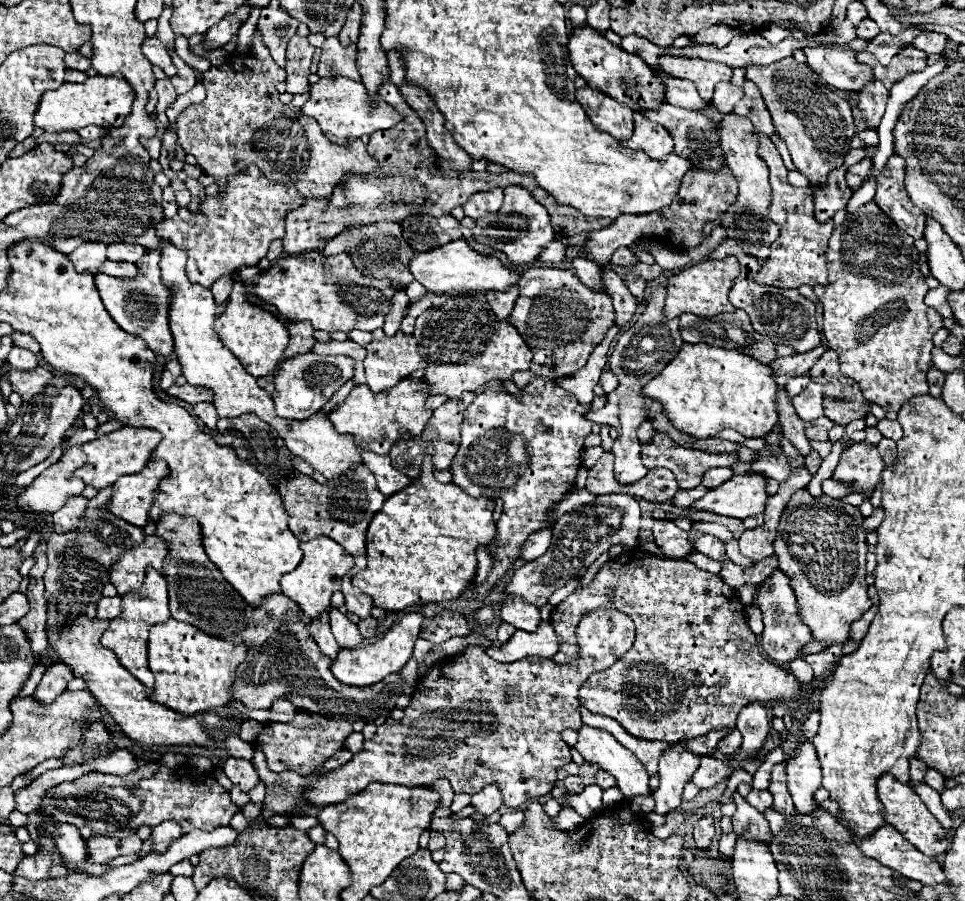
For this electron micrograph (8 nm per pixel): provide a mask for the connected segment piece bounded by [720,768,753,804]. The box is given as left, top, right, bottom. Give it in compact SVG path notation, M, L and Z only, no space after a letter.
M737 768L733 771L728 778L727 787L720 799L720 804L725 804L732 797L733 793L737 790L738 784L748 783L752 785L753 777L742 768Z

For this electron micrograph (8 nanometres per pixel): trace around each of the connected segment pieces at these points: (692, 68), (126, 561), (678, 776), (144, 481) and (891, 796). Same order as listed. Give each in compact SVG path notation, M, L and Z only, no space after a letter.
M664 54L658 62L666 74L692 80L704 100L712 98L714 86L718 82L732 78L732 68L728 64L720 64L720 62L712 62L712 60Z
M146 536L140 546L126 550L110 568L110 582L116 586L118 594L140 590L146 566L162 570L166 552L168 544L158 536Z
M670 748L660 756L660 786L652 792L656 800L656 814L668 814L682 802L682 790L688 778L698 770L700 756L682 748Z
M150 460L142 472L122 476L112 484L110 512L134 526L148 522L154 490L162 478L168 476L168 464Z
M884 774L878 780L878 796L886 810L886 822L892 824L910 844L914 844L922 854L926 856L940 856L948 850L948 834L940 826L940 822L932 816L932 812L926 808L926 804L920 800L920 796L908 786L898 782L892 774Z

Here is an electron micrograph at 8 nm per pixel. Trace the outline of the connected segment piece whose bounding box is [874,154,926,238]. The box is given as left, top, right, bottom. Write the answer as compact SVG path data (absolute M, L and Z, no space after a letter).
M892 154L884 170L876 176L876 196L874 202L886 212L892 222L910 234L912 238L924 236L926 214L920 212L904 190L904 158Z

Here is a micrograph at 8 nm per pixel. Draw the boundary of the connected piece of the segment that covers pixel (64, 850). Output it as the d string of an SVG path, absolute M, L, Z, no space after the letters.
M56 824L54 838L56 838L56 846L58 846L60 854L68 862L72 862L72 864L86 862L86 844L84 844L82 836L78 834L76 826L72 826L72 824Z

